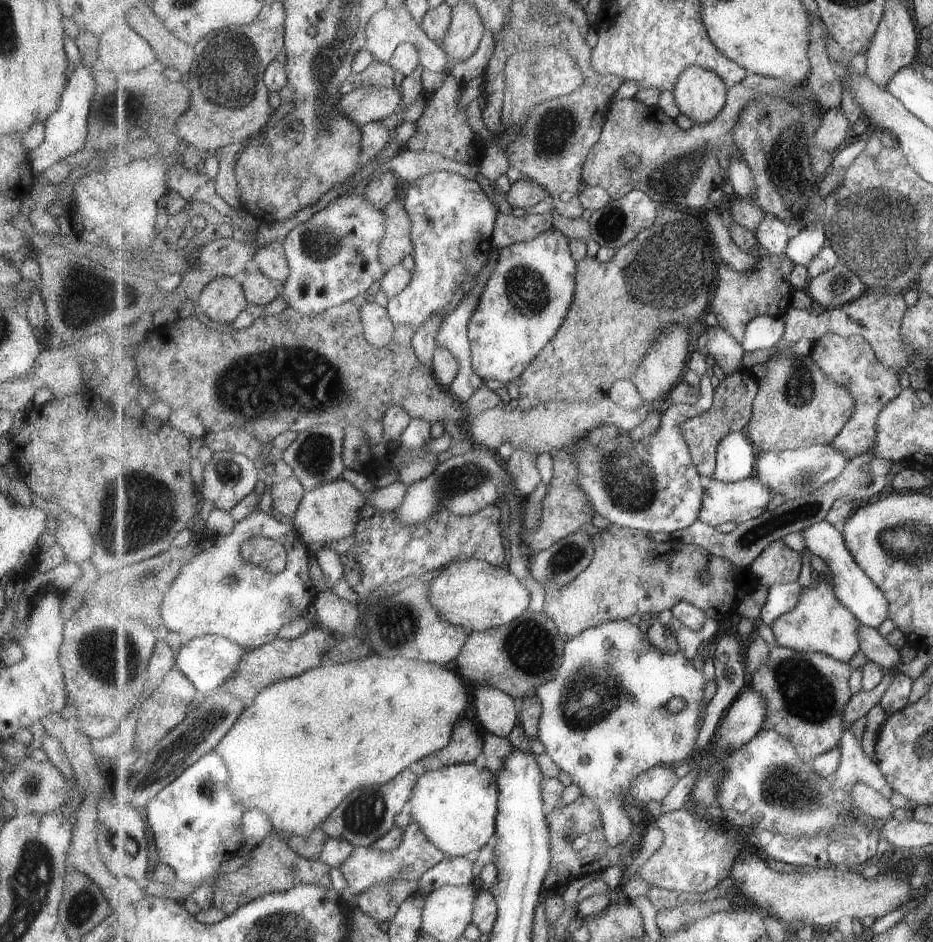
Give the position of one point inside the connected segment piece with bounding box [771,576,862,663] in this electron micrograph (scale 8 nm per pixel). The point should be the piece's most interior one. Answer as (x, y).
(821, 623)

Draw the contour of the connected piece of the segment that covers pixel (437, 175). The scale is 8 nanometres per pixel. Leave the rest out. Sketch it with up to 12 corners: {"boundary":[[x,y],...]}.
{"boundary":[[449,171],[409,183],[415,265],[389,300],[416,331],[457,310],[500,212]]}

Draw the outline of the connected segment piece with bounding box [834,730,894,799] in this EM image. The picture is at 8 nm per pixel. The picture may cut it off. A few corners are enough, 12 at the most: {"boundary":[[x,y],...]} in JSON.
{"boundary":[[845,730],[842,761],[834,780],[865,783],[885,798],[893,789],[877,761],[869,758],[855,732]]}

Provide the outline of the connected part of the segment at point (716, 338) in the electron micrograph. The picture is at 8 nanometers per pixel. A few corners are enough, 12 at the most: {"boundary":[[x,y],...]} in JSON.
{"boundary":[[705,327],[706,349],[726,376],[744,366],[746,350],[723,327]]}

